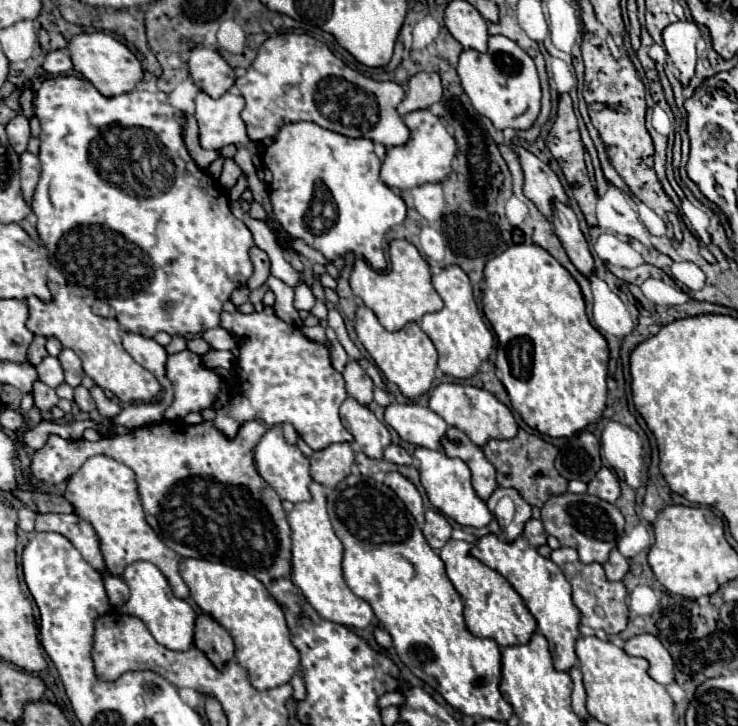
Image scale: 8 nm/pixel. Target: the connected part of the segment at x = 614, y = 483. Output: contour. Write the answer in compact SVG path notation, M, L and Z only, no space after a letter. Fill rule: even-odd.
M607 467L599 469L599 473L595 475L595 479L589 481L589 493L597 495L599 499L609 501L609 503L617 501L617 497L619 497L621 491L619 491L619 481L611 473L611 469L607 469Z

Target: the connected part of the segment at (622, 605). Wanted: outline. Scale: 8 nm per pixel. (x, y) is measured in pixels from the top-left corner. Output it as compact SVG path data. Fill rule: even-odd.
M559 547L551 553L551 561L559 565L559 569L565 573L567 581L573 587L573 603L581 613L581 625L589 625L591 629L603 629L607 635L621 633L627 627L627 589L621 581L607 581L603 565L591 563L583 565L571 547Z

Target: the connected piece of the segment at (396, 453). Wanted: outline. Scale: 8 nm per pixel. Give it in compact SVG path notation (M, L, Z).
M399 443L387 445L387 449L385 449L385 459L393 461L393 463L399 463L399 465L411 465L411 463L413 463L411 455L409 455Z

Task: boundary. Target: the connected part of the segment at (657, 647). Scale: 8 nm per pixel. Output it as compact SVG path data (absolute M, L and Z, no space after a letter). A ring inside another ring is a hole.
M637 635L633 639L629 639L625 643L625 653L633 655L633 657L643 657L649 661L651 669L649 675L661 683L661 685L669 685L675 681L675 663L671 661L671 655L667 653L667 649L661 645L661 641L655 635Z

